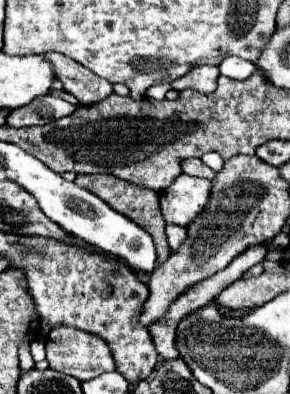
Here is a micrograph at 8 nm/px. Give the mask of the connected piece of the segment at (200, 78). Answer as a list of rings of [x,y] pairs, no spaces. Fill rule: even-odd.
[[[198,66],[194,68],[190,74],[174,80],[170,86],[172,90],[180,92],[186,88],[194,88],[200,90],[202,94],[210,94],[216,88],[216,78],[218,78],[218,68],[216,66]]]

